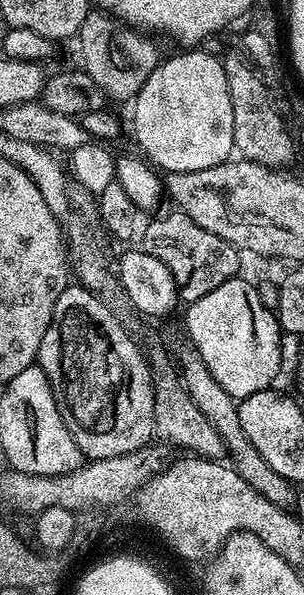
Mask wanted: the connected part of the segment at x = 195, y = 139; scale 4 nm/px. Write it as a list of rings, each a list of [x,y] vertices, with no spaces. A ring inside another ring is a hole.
[[[189,48],[160,61],[133,100],[133,128],[141,151],[164,173],[211,168],[234,153],[233,104],[224,64],[205,48]]]

